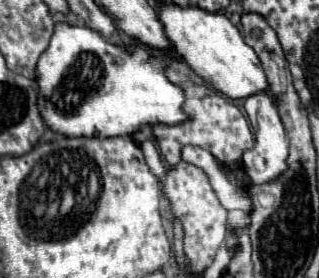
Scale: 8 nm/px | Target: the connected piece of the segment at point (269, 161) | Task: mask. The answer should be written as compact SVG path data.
M257 93L257 95L247 97L245 111L247 111L253 131L255 131L255 147L245 151L243 167L255 185L263 185L267 181L275 181L275 177L279 177L279 173L283 173L283 169L287 169L287 153L289 153L287 135L285 135L281 119L279 119L279 113L275 109L275 103L267 93Z

